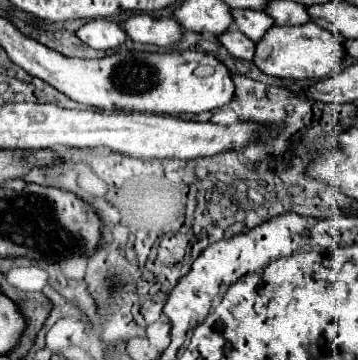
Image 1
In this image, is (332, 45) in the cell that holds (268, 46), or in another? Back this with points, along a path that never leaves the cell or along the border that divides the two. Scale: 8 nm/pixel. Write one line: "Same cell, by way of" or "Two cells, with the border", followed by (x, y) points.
Same cell, by way of (275, 44)

